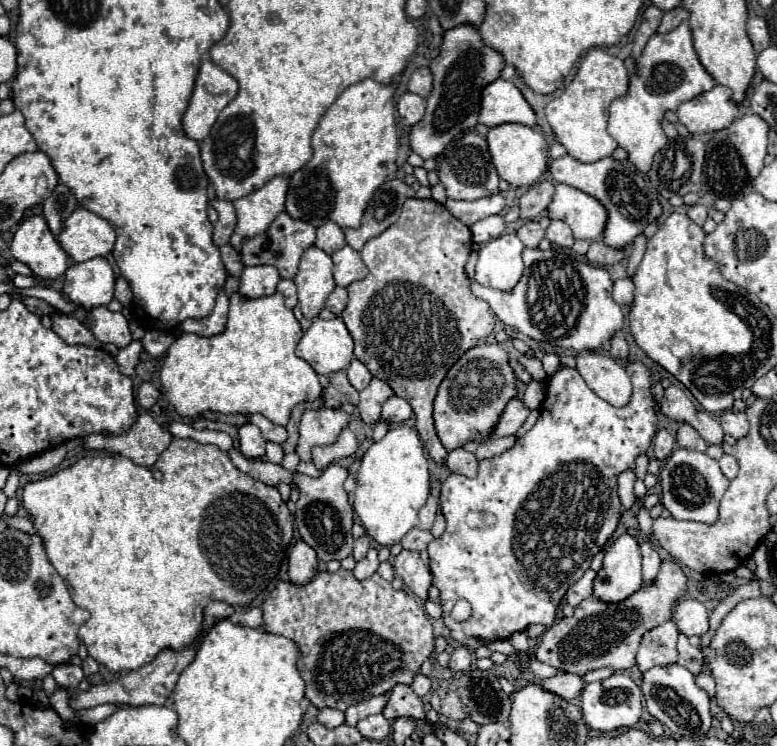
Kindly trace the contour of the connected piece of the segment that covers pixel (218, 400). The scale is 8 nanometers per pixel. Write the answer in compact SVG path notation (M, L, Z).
M240 292L230 296L230 312L226 330L216 336L198 336L198 334L180 334L168 348L160 382L166 390L166 398L176 408L180 416L196 418L202 412L222 412L222 414L262 414L270 422L286 426L290 410L306 400L314 400L320 396L322 386L318 382L318 374L312 366L294 354L296 344L302 338L302 328L294 318L292 310L284 306L284 296L274 292L272 296L262 298L244 298Z

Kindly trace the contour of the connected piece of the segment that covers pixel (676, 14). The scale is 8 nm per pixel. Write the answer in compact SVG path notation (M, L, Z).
M678 6L678 8L672 8L672 10L668 10L668 12L664 12L664 16L662 16L662 24L660 24L660 28L658 28L658 34L666 34L666 32L672 32L674 28L678 28L678 24L680 22L684 22L684 20L688 20L688 10L684 10L682 6Z

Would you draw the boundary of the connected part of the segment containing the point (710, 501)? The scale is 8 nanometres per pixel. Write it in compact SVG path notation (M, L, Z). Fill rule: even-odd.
M688 448L674 450L660 470L662 504L676 520L694 520L712 524L718 518L718 502L724 496L728 484L730 482L720 472L716 460L712 460L708 454Z

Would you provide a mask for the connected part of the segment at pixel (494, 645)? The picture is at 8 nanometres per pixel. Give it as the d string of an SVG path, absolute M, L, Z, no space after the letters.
M504 638L504 640L490 640L490 642L484 642L484 640L482 640L482 644L484 644L486 648L490 648L492 652L502 652L502 654L506 654L506 656L516 656L516 654L518 654L506 638Z

